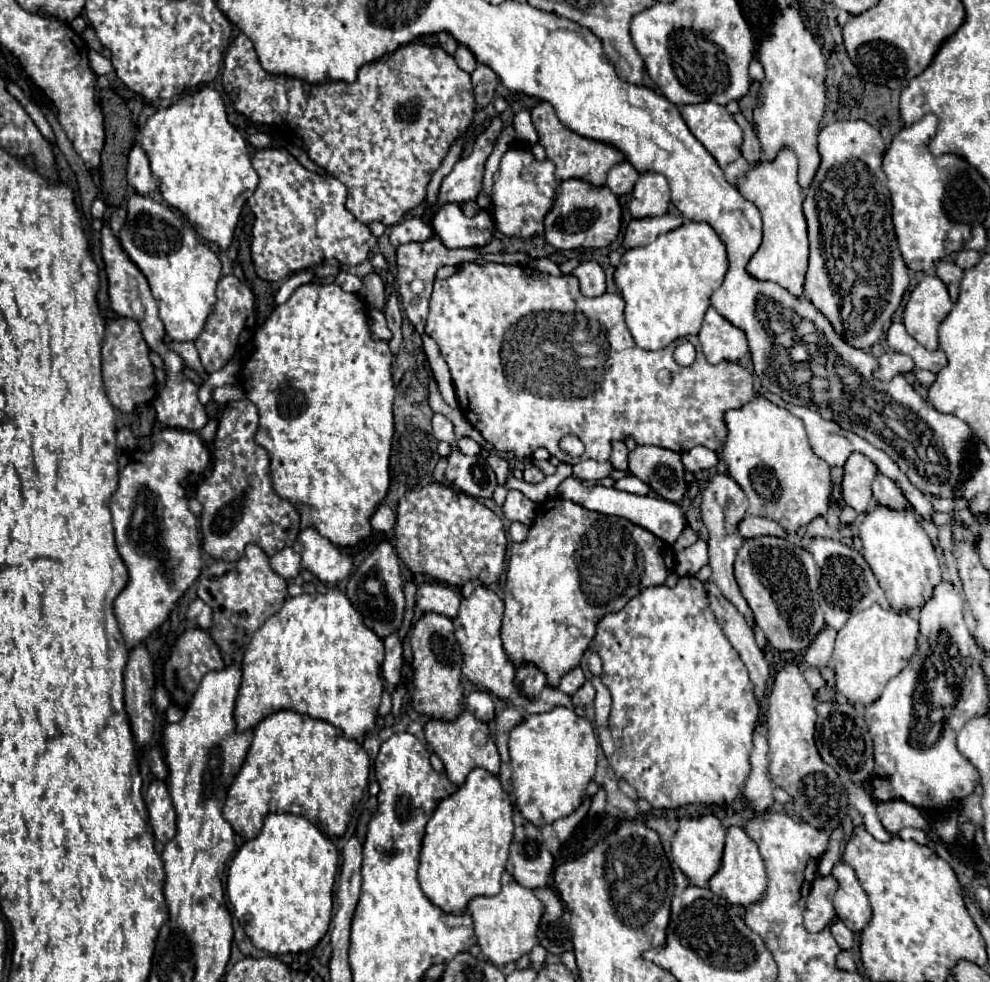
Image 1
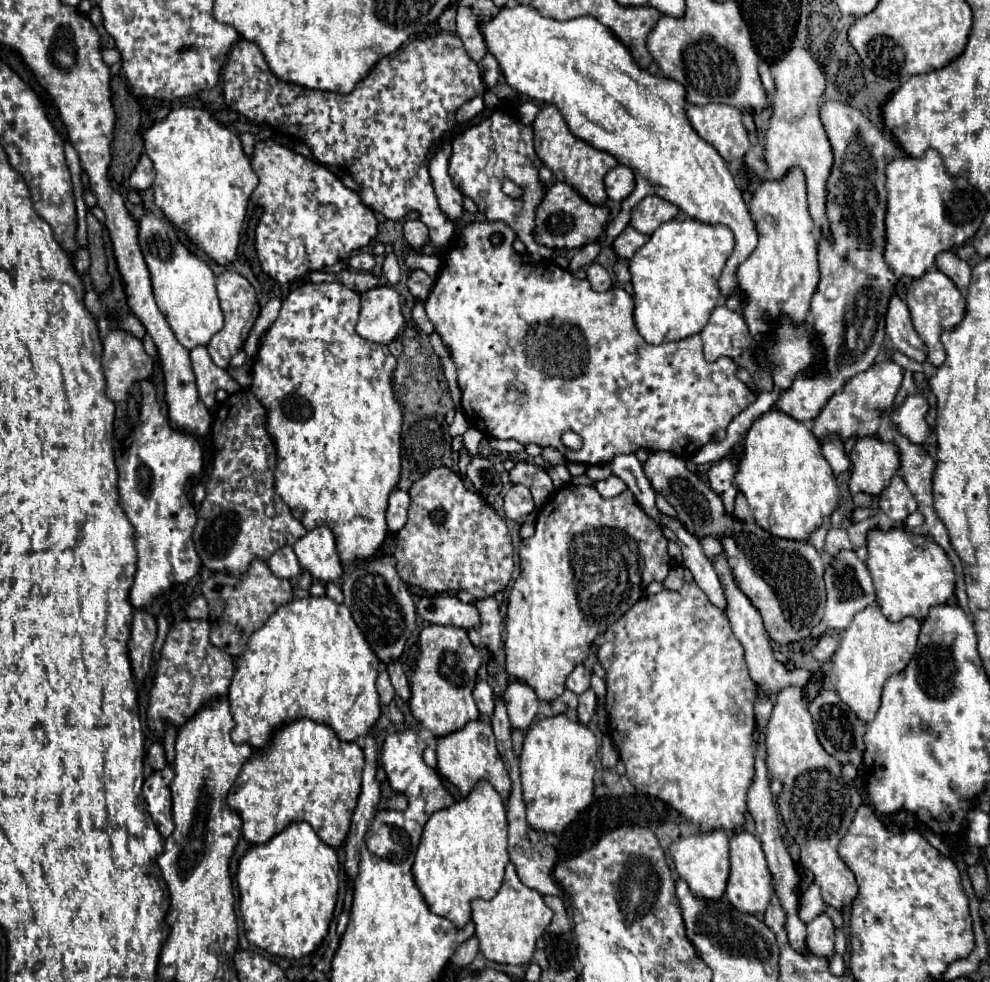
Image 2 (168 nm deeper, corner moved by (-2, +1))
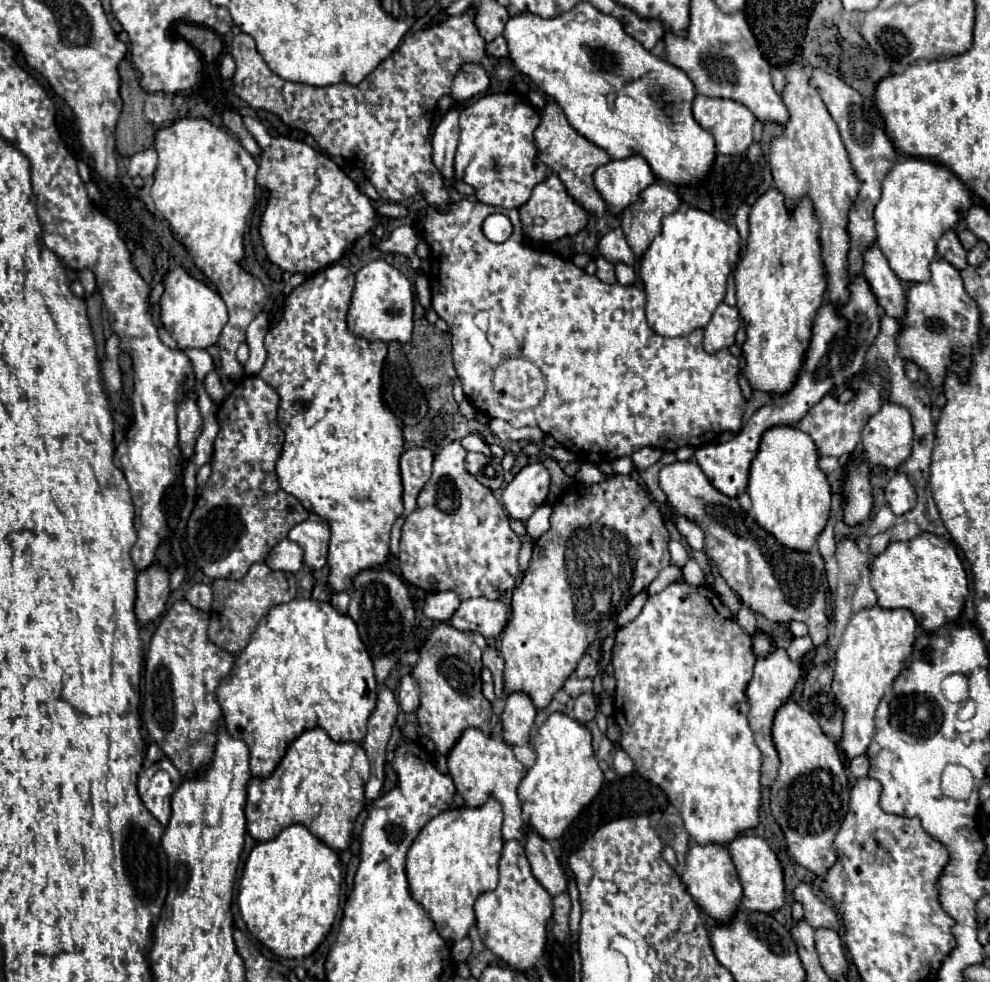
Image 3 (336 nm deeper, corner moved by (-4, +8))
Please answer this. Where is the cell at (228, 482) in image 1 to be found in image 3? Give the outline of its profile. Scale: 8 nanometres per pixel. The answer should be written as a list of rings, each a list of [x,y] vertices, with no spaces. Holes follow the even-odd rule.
[[[248,375],[218,405],[220,431],[214,441],[212,475],[208,477],[186,527],[188,547],[192,549],[200,569],[212,579],[242,579],[254,563],[260,563],[270,555],[270,549],[278,541],[286,539],[288,531],[294,525],[308,519],[308,511],[300,505],[300,501],[282,491],[276,481],[274,467],[284,443],[284,433],[276,421],[278,403],[278,393],[266,381]]]

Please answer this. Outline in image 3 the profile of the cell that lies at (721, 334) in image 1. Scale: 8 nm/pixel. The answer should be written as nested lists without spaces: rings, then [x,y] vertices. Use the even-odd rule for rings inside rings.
[[[720,303],[714,311],[710,323],[704,329],[704,351],[716,353],[720,349],[726,349],[734,345],[734,337],[742,325],[740,313],[736,307],[730,307],[726,303]]]

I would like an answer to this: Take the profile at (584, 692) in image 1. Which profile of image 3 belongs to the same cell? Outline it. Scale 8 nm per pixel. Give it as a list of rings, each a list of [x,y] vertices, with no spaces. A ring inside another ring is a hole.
[[[582,693],[574,705],[574,719],[580,723],[588,723],[596,715],[596,701],[592,693]]]

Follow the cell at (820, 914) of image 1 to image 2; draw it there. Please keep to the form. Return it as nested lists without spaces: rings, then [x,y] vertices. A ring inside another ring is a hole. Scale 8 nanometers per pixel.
[[[826,914],[814,918],[808,924],[806,944],[814,956],[824,956],[824,958],[834,956],[834,924]]]

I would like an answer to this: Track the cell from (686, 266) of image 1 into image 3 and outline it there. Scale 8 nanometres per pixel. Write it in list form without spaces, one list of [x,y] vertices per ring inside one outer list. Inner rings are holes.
[[[680,209],[680,211],[674,211],[674,213],[666,215],[662,219],[660,233],[656,235],[656,239],[650,243],[650,247],[646,249],[646,253],[640,259],[640,279],[642,279],[644,291],[646,291],[646,321],[648,321],[650,329],[654,333],[662,335],[662,337],[682,337],[682,335],[692,333],[698,327],[706,327],[708,321],[710,321],[710,317],[712,317],[712,313],[716,311],[716,307],[722,303],[722,299],[726,295],[726,279],[728,279],[732,267],[738,263],[738,253],[740,253],[740,235],[738,235],[738,231],[736,231],[734,225],[730,225],[730,223],[726,223],[726,221],[722,221],[722,219],[706,213],[706,211],[700,211],[700,209]]]

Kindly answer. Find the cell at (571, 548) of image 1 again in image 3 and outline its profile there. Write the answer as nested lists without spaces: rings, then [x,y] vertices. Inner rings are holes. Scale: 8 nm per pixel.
[[[614,475],[610,481],[604,481],[604,483],[598,483],[598,485],[582,485],[582,483],[576,483],[572,485],[562,497],[560,501],[554,503],[554,509],[552,509],[552,515],[550,515],[550,529],[534,541],[534,551],[532,551],[532,559],[530,559],[530,565],[524,573],[524,579],[522,583],[514,589],[514,595],[512,595],[512,613],[510,613],[510,621],[502,633],[502,639],[500,639],[500,653],[506,661],[506,669],[504,669],[504,691],[506,693],[514,693],[514,691],[522,691],[526,695],[530,695],[532,703],[536,709],[544,709],[550,705],[554,693],[564,685],[564,681],[574,673],[578,661],[582,659],[582,655],[586,653],[588,645],[598,639],[600,635],[604,635],[608,631],[608,627],[612,625],[614,617],[630,603],[630,599],[634,595],[638,595],[642,589],[646,589],[658,575],[660,569],[664,569],[664,565],[670,565],[670,553],[668,553],[668,541],[670,541],[670,535],[668,535],[668,529],[666,529],[666,523],[662,519],[662,515],[658,513],[658,509],[654,509],[654,503],[648,499],[648,491],[646,487],[642,487],[642,483],[634,477],[622,477],[622,475]]]

